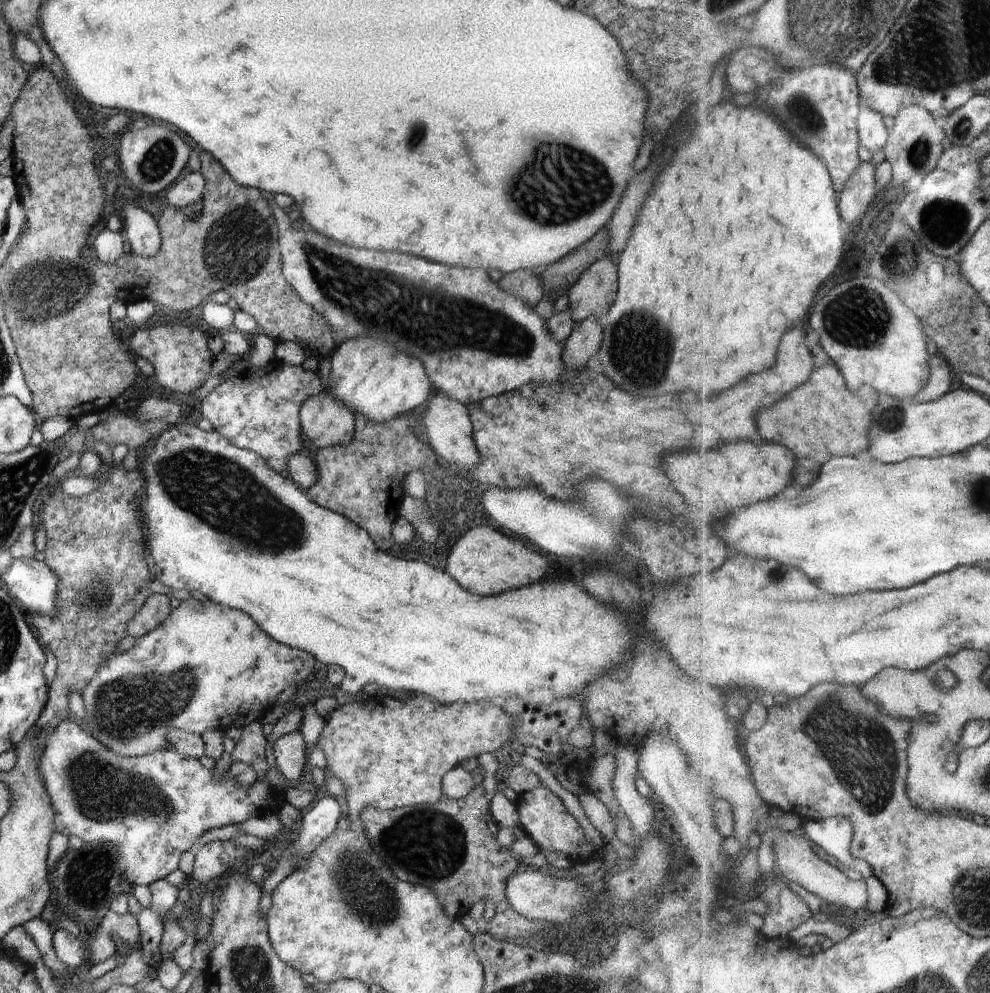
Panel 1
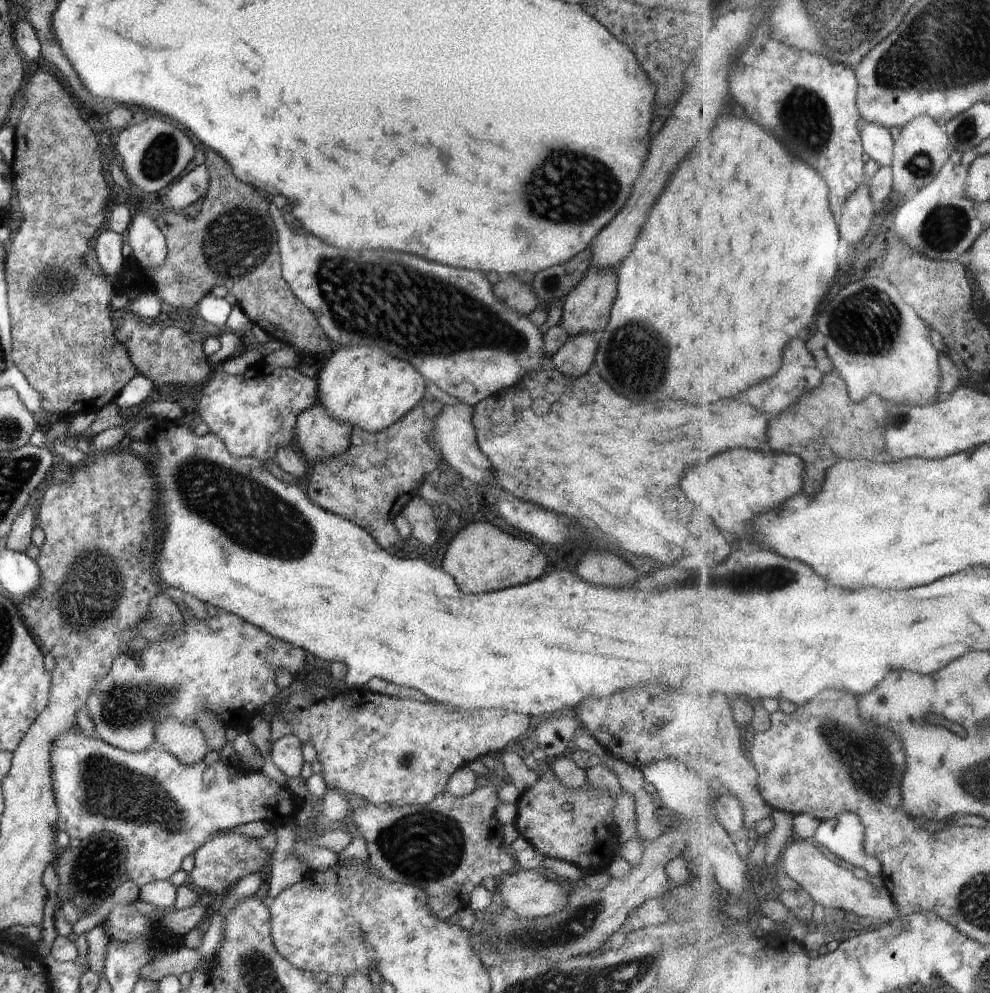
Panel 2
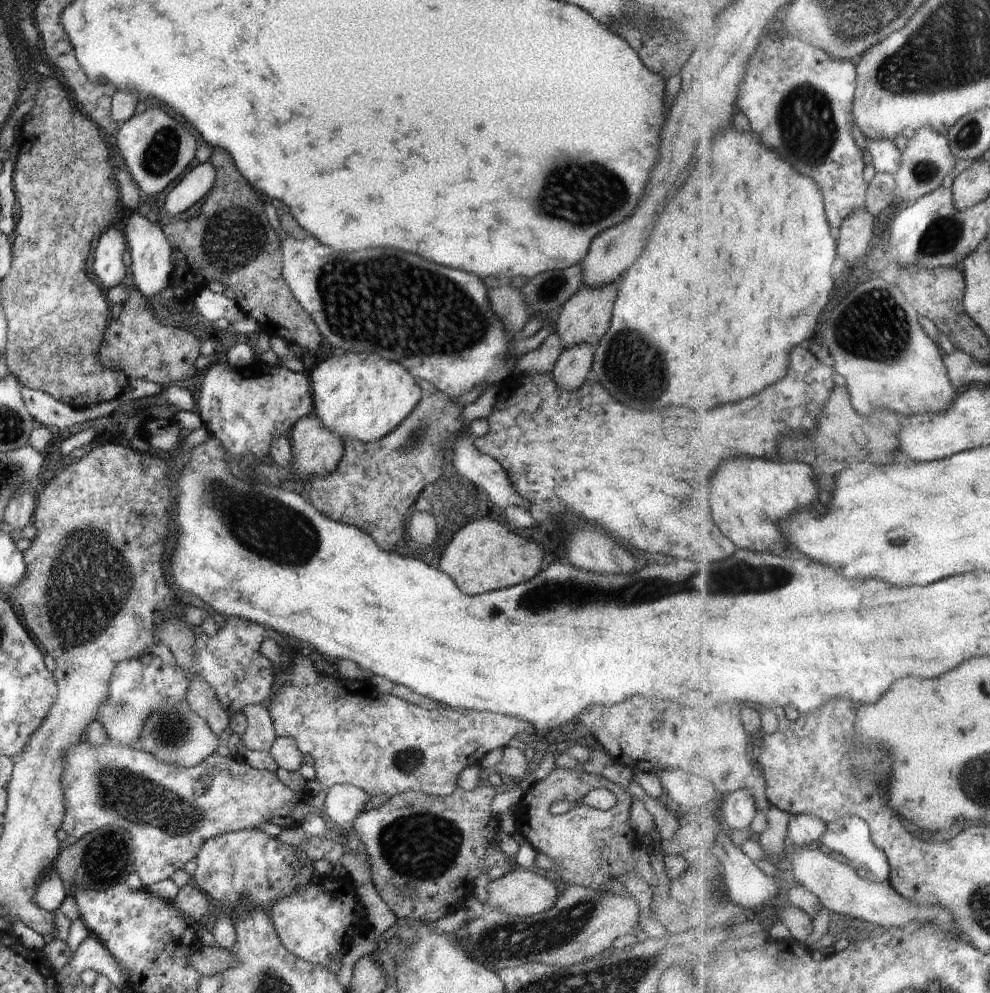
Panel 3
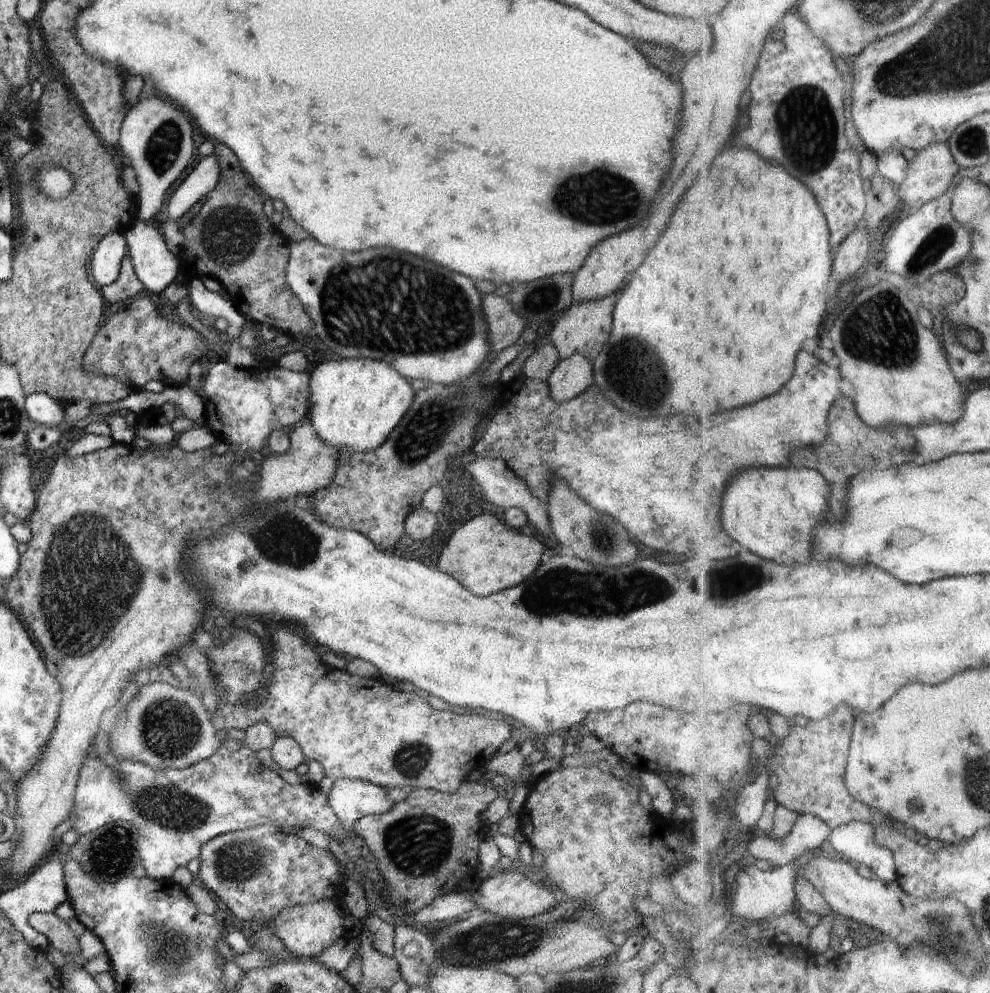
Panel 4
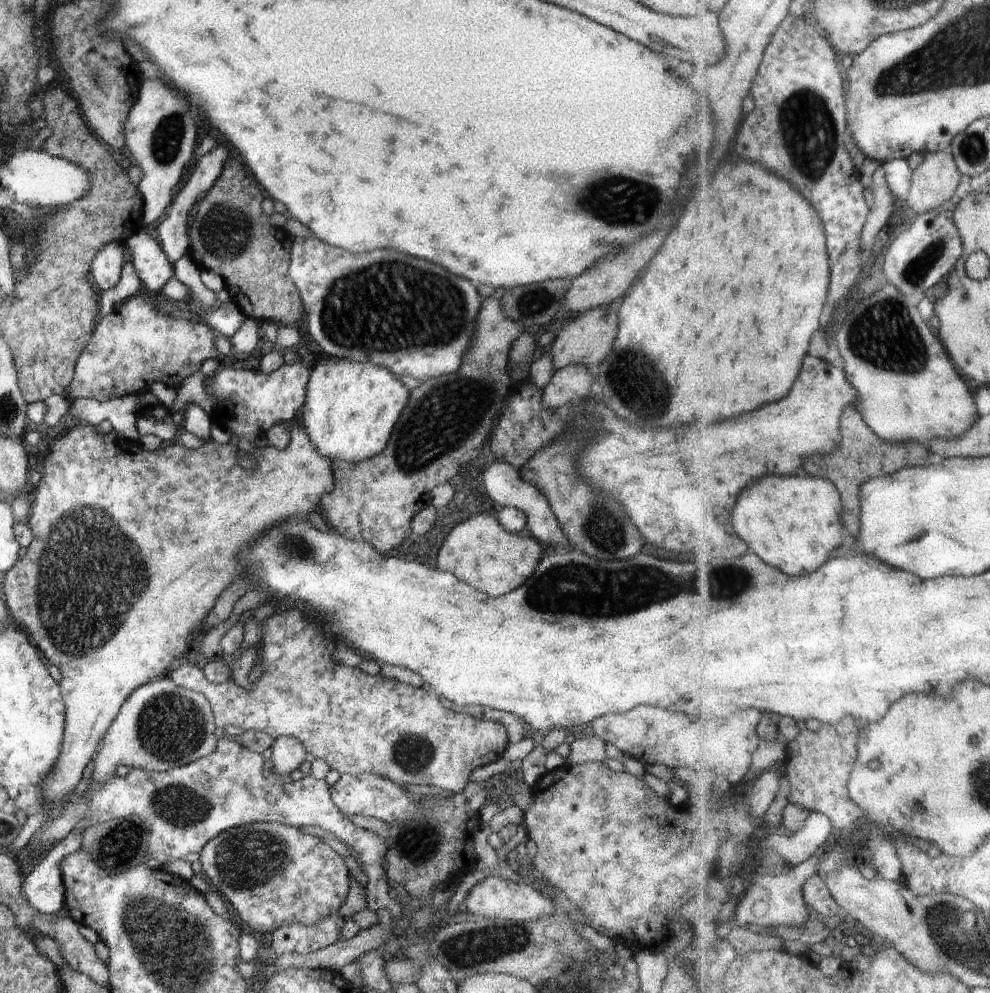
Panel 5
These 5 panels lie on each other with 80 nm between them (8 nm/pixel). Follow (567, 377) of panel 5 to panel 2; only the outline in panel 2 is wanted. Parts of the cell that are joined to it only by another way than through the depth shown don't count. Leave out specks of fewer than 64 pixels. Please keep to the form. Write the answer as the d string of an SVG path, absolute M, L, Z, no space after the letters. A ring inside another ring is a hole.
M581 333L570 338L551 358L551 366L569 379L586 374L593 368L597 337L594 333Z

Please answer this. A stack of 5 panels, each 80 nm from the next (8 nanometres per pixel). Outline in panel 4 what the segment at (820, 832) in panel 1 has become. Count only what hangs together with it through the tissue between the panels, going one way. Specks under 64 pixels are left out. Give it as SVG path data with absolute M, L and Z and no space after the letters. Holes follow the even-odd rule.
M852 821L833 829L830 842L854 865L868 866L887 882L898 880L895 854L878 844L875 828L866 821Z

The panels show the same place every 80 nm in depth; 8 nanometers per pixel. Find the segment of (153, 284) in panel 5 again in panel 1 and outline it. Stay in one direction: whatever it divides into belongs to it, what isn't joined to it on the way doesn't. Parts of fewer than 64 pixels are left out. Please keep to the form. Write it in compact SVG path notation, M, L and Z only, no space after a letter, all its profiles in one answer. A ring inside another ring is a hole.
M123 205L118 208L124 219L121 232L134 255L155 257L162 246L162 237L155 219L142 208Z

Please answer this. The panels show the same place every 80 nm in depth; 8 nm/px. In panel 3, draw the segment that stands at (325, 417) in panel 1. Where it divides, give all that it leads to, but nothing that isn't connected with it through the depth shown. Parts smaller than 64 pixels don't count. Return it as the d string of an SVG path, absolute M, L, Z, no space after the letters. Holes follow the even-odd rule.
M316 414L300 419L290 430L289 440L291 442L292 456L287 467L279 464L259 466L259 476L270 485L280 486L288 480L302 481L308 486L314 477L325 477L334 472L343 455L344 445L341 437L327 428L324 428L317 419Z

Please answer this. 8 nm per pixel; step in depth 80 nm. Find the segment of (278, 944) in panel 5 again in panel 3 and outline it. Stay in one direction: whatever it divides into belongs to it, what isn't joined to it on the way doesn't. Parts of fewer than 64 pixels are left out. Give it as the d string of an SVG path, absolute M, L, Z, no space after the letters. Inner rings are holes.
M324 876L318 886L308 887L295 895L277 900L268 912L282 946L313 965L328 967L334 954L346 954L358 934L371 929L364 905L347 878Z

